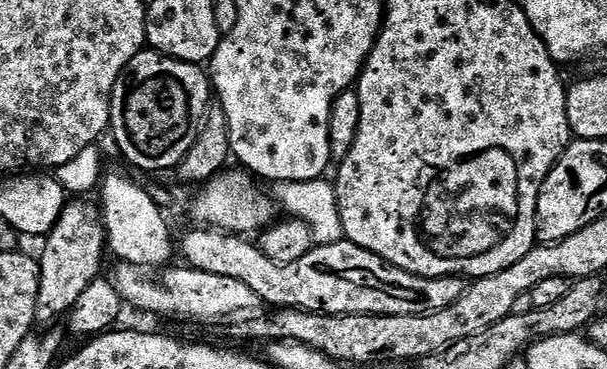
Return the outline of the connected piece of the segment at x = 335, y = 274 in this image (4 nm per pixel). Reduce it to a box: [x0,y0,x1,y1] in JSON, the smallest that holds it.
[177,228,465,314]

